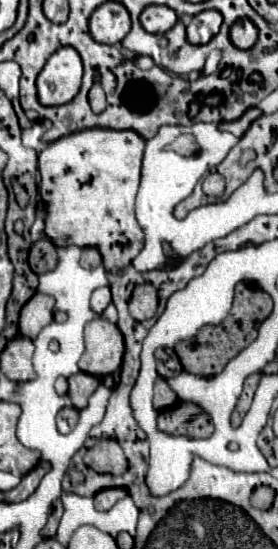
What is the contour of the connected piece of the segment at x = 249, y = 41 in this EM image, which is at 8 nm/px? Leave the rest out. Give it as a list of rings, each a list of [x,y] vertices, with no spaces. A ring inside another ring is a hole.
[[[242,18],[230,28],[230,40],[236,48],[248,50],[258,40],[258,28],[248,18]]]

